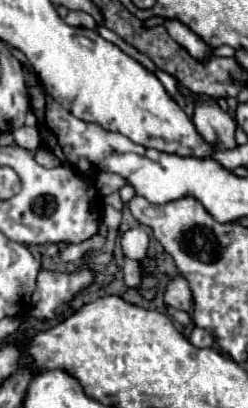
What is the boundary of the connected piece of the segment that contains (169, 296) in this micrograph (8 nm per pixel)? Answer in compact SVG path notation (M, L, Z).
M181 275L167 279L163 297L165 297L165 303L175 309L181 309L181 311L191 309L191 289L189 289L187 279Z

